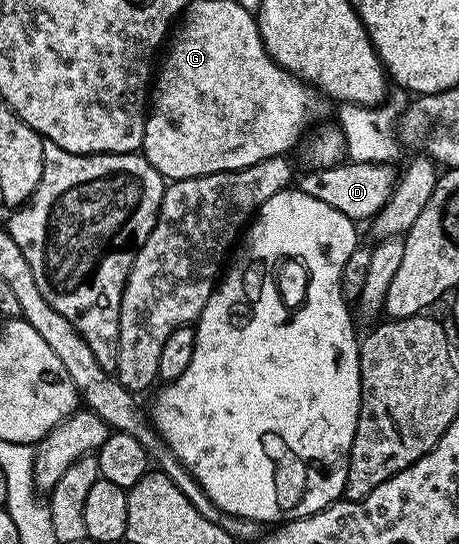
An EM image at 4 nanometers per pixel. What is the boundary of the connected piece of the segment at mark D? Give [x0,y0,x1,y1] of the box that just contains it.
[298,160,397,224]

